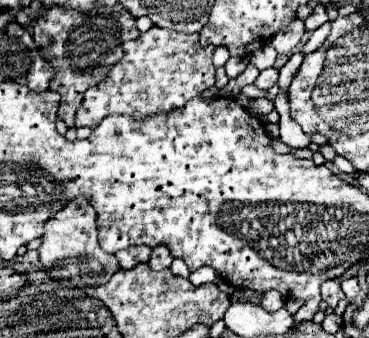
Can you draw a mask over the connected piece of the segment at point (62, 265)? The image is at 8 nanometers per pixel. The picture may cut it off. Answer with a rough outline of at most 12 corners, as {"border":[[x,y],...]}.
{"border":[[82,197],[58,211],[38,249],[64,287],[104,285],[118,259],[98,245]]}

